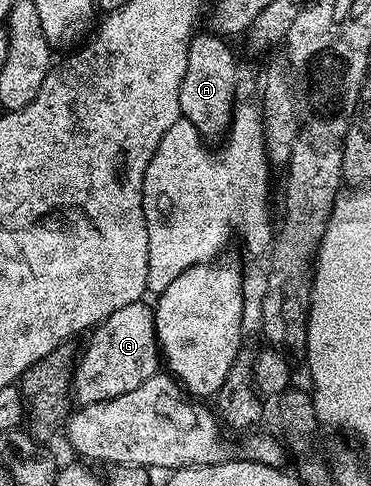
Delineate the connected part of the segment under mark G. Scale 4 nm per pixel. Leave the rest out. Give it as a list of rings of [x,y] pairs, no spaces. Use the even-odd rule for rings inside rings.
[[[140,302],[121,306],[117,314],[109,314],[109,318],[101,321],[86,337],[87,345],[78,353],[71,379],[74,399],[80,405],[105,402],[129,394],[129,390],[137,390],[141,382],[160,371],[161,353],[159,339],[155,337],[155,314],[145,305]]]

